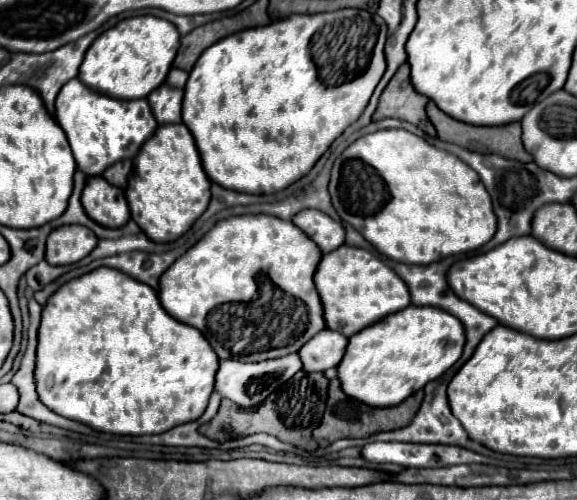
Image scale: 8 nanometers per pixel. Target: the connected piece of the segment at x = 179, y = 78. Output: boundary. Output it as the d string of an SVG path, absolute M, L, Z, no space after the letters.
M173 68L171 72L169 72L169 76L167 76L167 84L171 84L171 86L175 86L175 88L183 88L185 86L185 82L187 82L187 72L183 72L183 70L179 70L179 68Z

